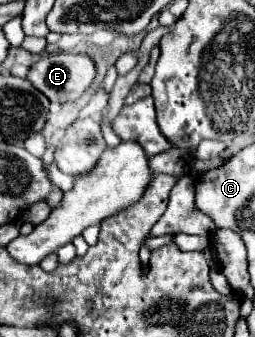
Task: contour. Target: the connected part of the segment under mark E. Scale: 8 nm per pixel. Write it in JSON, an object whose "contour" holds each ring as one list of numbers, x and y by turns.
{"contour":[[52,53,36,61,28,71,28,81,50,101,76,101,96,75,94,61,86,55]]}

